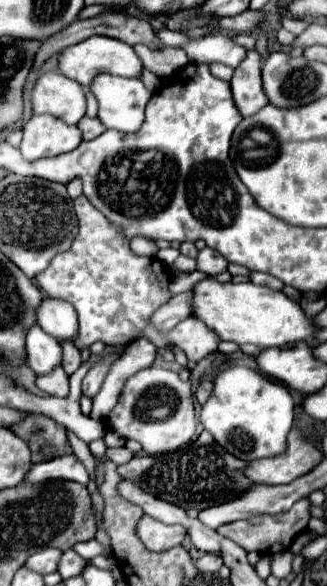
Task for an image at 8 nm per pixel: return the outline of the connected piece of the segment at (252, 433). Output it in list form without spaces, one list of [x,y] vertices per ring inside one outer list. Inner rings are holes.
[[[233,365],[215,377],[215,387],[207,403],[201,407],[199,421],[215,441],[231,455],[253,461],[281,455],[287,449],[287,433],[293,427],[295,403],[289,389],[265,375]]]

